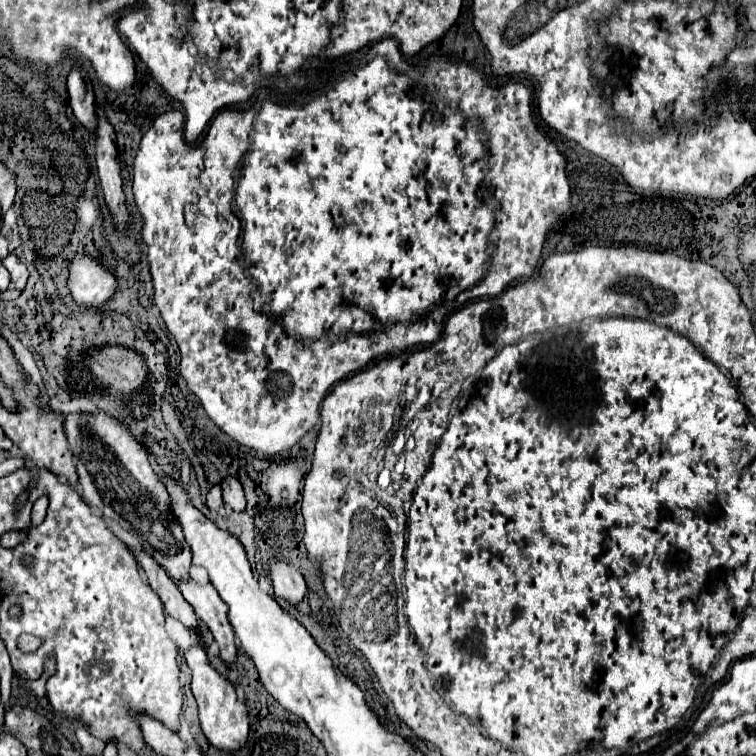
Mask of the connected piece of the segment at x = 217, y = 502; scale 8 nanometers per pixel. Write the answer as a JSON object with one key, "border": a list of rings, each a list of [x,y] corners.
{"border":[[[212,486],[212,488],[210,488],[210,492],[208,492],[208,496],[206,496],[206,504],[208,504],[210,510],[216,510],[216,512],[224,508],[220,486]]]}

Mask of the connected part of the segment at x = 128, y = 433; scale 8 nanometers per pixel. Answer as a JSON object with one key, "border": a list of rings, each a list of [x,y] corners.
{"border":[[[102,410],[78,412],[78,414],[66,414],[66,420],[64,420],[68,446],[74,454],[74,464],[76,464],[78,476],[80,476],[80,484],[84,488],[84,502],[88,506],[92,506],[94,510],[98,510],[104,518],[116,520],[124,530],[138,536],[144,550],[170,574],[170,578],[190,580],[190,576],[188,576],[188,568],[192,564],[190,546],[186,544],[182,528],[170,510],[170,496],[166,492],[166,486],[162,484],[158,474],[154,478],[154,468],[148,460],[150,454],[148,454],[146,446],[132,434],[132,430],[126,424],[112,418],[110,414],[106,414],[106,418],[100,418],[102,414],[106,414],[106,412],[102,412]]]}

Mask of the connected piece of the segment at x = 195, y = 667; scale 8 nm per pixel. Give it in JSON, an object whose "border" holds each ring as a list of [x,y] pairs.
{"border":[[[202,646],[190,648],[186,652],[186,662],[192,668],[192,694],[198,704],[198,716],[200,716],[200,726],[206,736],[206,740],[224,752],[236,752],[246,746],[248,740],[248,708],[244,702],[238,700],[236,696],[236,686],[222,674],[218,674],[210,662],[208,654]]]}

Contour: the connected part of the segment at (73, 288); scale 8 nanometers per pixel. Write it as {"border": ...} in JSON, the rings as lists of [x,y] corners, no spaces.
{"border":[[[74,254],[68,262],[68,288],[76,306],[98,310],[116,292],[116,278],[88,254]]]}

